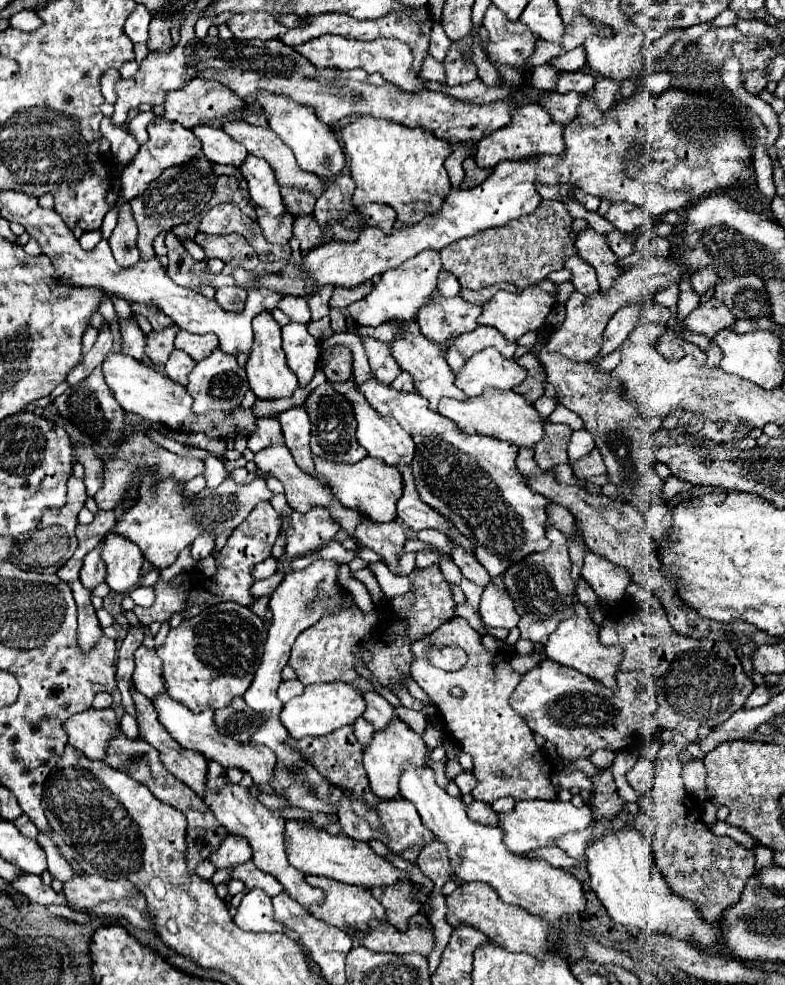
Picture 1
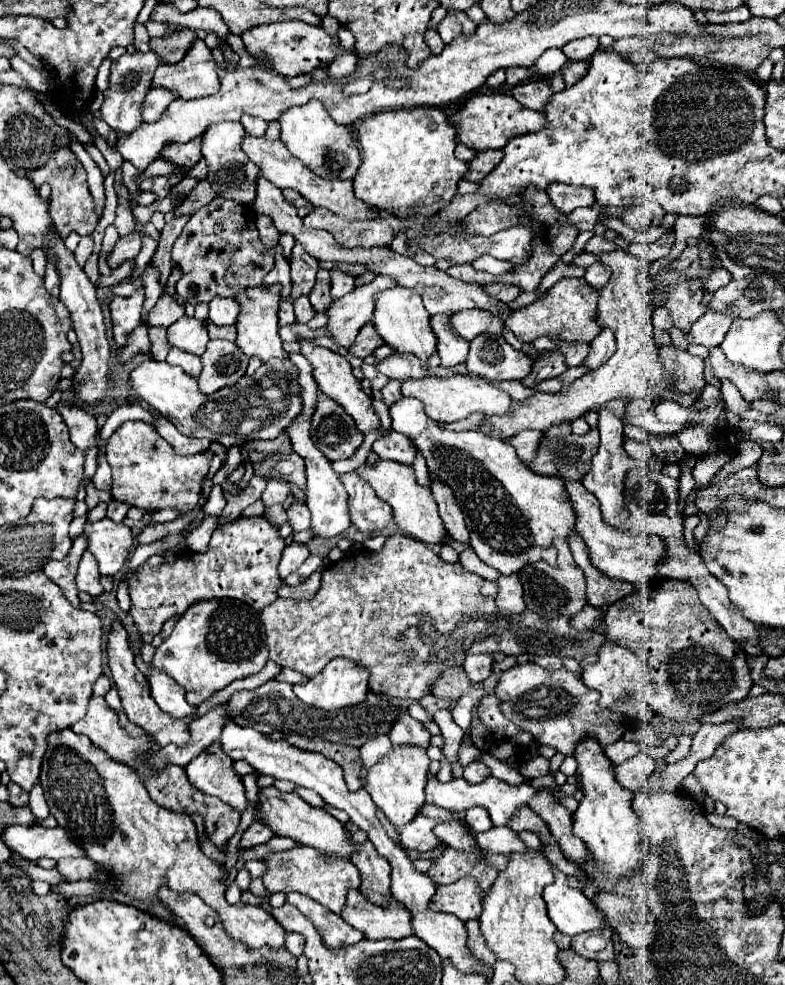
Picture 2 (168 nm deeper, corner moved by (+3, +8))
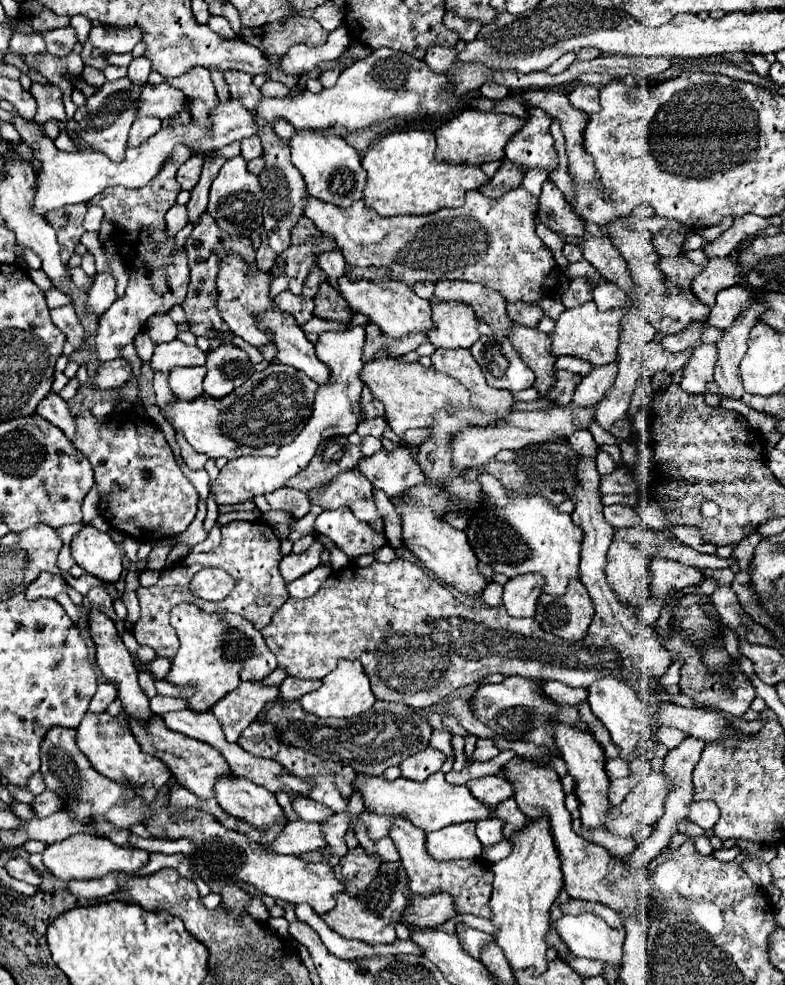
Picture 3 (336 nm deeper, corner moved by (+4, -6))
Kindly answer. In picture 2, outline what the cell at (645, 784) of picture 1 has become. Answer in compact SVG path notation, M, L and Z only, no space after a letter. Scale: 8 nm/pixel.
M646 750L638 752L634 758L618 764L614 768L616 780L630 792L640 790L642 784L648 780L648 776L654 772L654 770L650 770L650 760L652 760L652 756Z

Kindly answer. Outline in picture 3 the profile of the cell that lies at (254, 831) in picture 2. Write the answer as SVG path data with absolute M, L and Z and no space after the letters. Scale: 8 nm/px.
M295 820L289 822L283 832L263 848L271 854L303 854L303 852L313 852L317 848L325 846L325 838L321 834L321 824L317 822L305 822L305 820Z

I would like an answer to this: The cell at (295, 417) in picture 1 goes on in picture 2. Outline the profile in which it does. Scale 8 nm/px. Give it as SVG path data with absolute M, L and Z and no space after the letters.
M290 354L292 362L298 366L300 376L298 376L298 384L302 386L302 400L304 400L304 408L302 414L288 426L288 434L294 446L294 452L300 454L306 462L306 478L308 478L308 486L306 486L306 496L310 498L310 512L312 512L312 530L316 532L318 538L334 538L338 534L342 534L346 528L352 526L350 522L350 514L348 514L348 506L346 506L346 488L340 482L340 476L332 470L330 462L326 460L326 456L314 446L314 442L310 440L310 418L314 414L314 406L316 406L316 394L318 394L318 386L316 380L312 376L312 368L310 362L302 356L302 354Z

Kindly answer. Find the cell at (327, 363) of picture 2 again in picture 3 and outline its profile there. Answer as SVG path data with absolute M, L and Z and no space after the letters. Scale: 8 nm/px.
M269 310L259 316L261 328L273 334L273 344L277 348L277 360L281 364L289 364L301 372L305 372L313 382L319 386L327 384L331 378L331 370L323 364L317 354L315 346L305 338L299 324L281 310Z

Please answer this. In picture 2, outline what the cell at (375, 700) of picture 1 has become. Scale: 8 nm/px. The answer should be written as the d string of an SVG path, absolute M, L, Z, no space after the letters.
M400 712L400 718L392 724L390 730L390 740L394 746L418 746L418 748L428 748L430 746L430 732L426 726L418 720L414 720L408 712Z

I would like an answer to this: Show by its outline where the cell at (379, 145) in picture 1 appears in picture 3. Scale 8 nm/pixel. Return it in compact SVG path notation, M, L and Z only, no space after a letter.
M415 128L373 140L365 152L363 168L367 172L363 202L379 216L423 216L441 208L461 206L465 192L477 190L487 180L479 166L439 162L435 158L435 134Z

